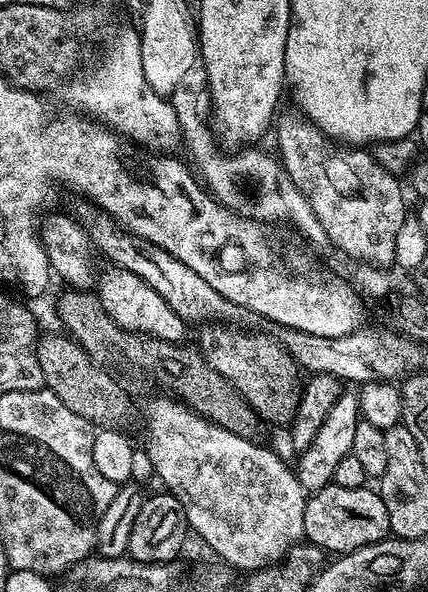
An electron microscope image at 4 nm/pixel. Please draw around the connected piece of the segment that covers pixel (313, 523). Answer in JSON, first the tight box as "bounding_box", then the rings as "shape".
{"bounding_box":[303,485,389,556],"shape":[[[328,485],[321,490],[312,491],[305,499],[303,508],[303,528],[305,538],[312,545],[319,547],[333,556],[350,554],[364,546],[370,546],[381,542],[389,534],[389,521],[387,520],[387,508],[383,508],[383,500],[376,489],[369,490],[365,486],[359,488],[339,488],[335,485]]]}

